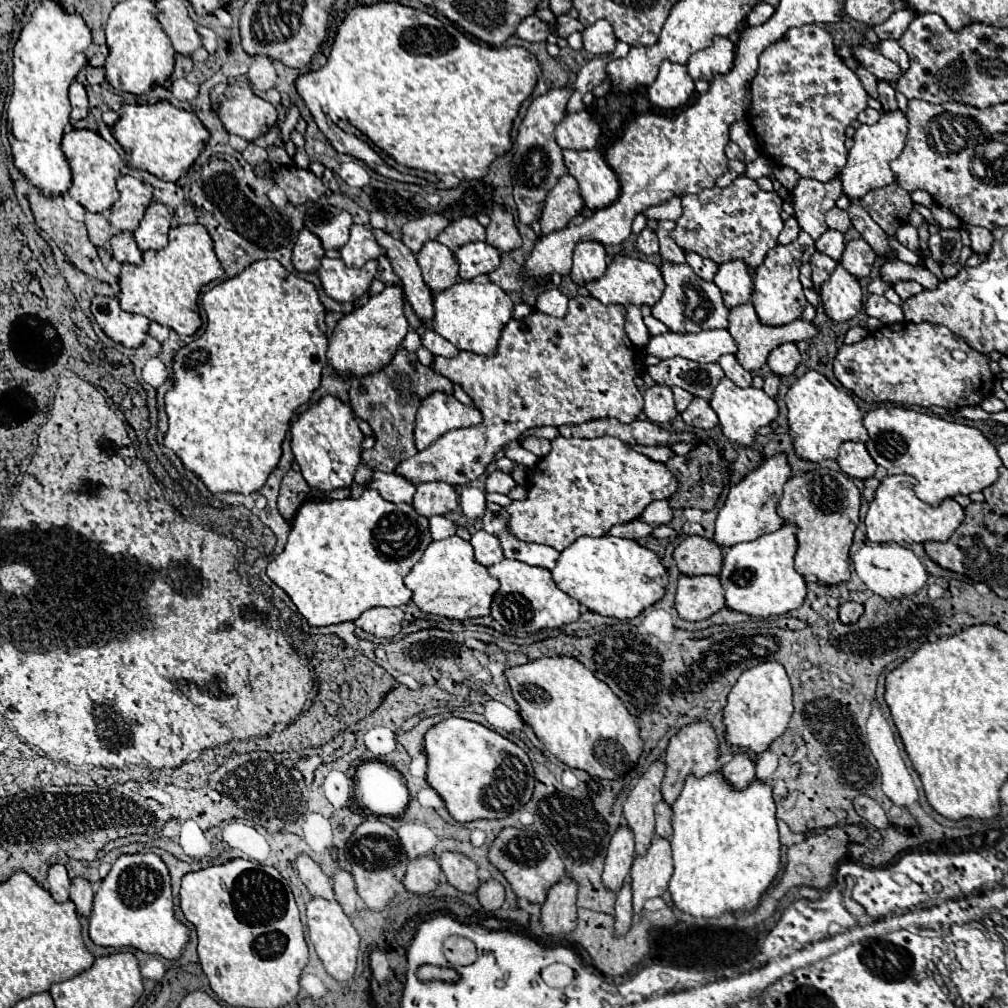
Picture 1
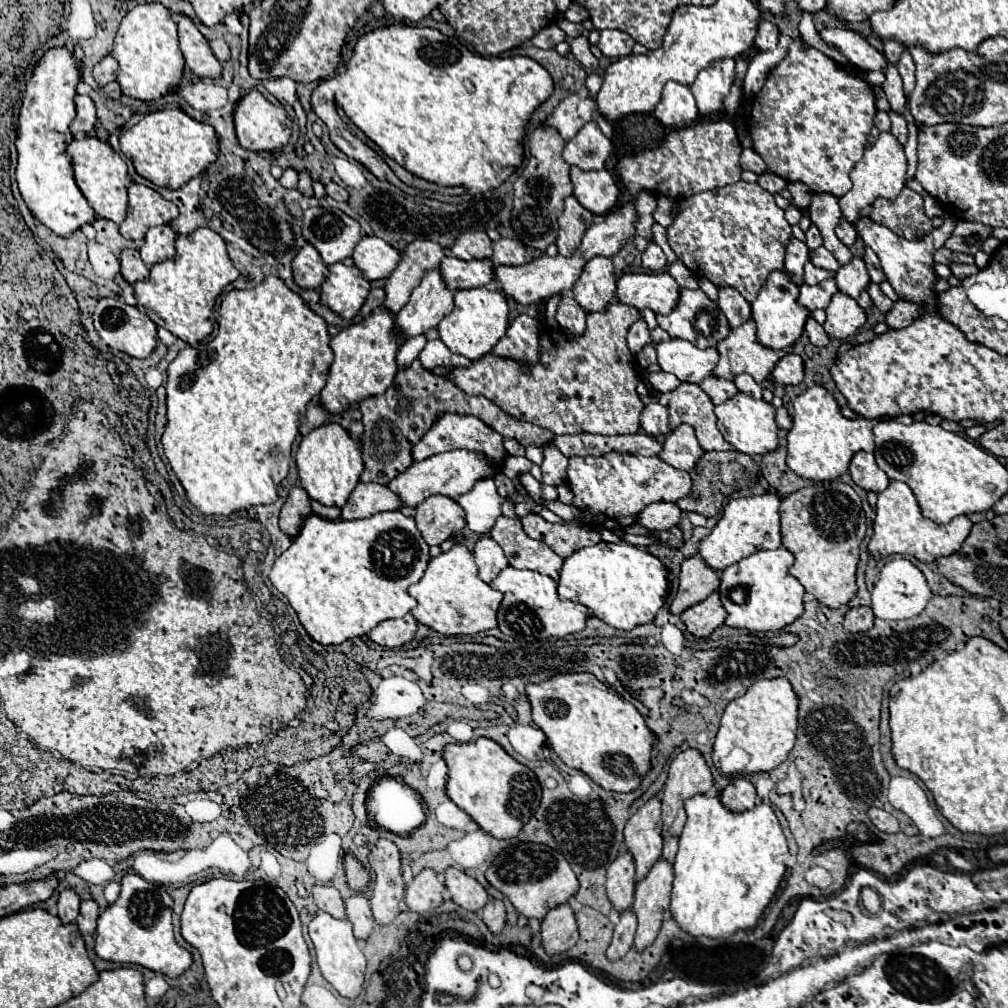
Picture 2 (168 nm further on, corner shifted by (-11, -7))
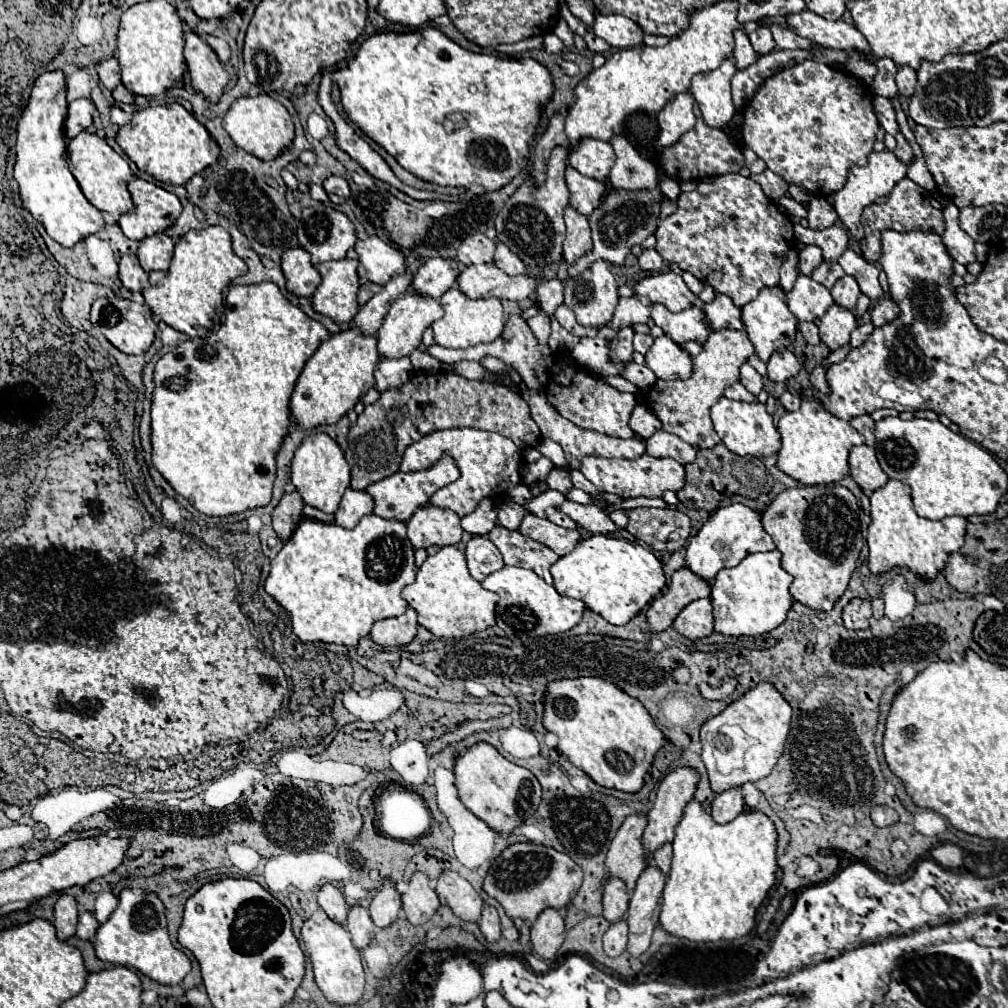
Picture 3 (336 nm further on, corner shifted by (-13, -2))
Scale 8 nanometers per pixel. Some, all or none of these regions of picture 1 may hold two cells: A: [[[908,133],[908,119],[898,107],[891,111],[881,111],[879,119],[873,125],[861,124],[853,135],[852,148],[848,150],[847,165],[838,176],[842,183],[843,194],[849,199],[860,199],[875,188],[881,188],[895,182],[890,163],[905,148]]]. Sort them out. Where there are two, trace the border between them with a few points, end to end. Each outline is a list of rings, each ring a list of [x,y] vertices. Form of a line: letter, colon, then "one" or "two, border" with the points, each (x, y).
A: one

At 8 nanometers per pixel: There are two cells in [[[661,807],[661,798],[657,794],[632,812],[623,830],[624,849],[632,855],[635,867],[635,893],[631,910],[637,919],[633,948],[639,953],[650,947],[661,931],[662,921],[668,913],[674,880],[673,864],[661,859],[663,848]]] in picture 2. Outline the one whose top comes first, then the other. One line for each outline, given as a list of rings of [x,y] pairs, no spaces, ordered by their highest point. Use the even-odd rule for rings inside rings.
[[[657,794],[638,806],[624,827],[623,844],[634,860],[635,882],[642,881],[662,856],[661,807]]]
[[[660,858],[642,881],[635,882],[631,908],[637,919],[633,942],[635,951],[643,953],[661,931],[662,921],[670,905],[673,880],[673,864]]]

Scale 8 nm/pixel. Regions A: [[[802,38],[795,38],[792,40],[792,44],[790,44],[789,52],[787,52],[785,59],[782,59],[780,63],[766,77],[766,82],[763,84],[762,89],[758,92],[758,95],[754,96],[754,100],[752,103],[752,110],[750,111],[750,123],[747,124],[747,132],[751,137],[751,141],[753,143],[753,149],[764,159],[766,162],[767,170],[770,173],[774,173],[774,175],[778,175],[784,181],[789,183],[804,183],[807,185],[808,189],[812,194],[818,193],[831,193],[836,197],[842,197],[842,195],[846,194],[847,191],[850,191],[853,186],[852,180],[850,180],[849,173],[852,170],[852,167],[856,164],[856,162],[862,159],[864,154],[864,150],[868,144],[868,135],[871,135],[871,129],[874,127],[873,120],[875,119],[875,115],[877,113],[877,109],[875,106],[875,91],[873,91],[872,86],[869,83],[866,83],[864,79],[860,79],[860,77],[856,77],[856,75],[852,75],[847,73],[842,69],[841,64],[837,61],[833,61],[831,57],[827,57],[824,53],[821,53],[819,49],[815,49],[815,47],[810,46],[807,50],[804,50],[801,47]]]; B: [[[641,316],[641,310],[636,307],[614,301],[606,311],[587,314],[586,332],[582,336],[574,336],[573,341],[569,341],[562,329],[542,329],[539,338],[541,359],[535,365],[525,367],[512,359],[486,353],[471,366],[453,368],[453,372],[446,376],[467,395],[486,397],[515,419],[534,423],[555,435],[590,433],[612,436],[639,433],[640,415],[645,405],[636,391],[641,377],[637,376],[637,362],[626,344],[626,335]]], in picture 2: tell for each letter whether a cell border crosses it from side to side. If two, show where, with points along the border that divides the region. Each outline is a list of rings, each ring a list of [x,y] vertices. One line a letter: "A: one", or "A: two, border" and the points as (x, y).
A: one
B: one

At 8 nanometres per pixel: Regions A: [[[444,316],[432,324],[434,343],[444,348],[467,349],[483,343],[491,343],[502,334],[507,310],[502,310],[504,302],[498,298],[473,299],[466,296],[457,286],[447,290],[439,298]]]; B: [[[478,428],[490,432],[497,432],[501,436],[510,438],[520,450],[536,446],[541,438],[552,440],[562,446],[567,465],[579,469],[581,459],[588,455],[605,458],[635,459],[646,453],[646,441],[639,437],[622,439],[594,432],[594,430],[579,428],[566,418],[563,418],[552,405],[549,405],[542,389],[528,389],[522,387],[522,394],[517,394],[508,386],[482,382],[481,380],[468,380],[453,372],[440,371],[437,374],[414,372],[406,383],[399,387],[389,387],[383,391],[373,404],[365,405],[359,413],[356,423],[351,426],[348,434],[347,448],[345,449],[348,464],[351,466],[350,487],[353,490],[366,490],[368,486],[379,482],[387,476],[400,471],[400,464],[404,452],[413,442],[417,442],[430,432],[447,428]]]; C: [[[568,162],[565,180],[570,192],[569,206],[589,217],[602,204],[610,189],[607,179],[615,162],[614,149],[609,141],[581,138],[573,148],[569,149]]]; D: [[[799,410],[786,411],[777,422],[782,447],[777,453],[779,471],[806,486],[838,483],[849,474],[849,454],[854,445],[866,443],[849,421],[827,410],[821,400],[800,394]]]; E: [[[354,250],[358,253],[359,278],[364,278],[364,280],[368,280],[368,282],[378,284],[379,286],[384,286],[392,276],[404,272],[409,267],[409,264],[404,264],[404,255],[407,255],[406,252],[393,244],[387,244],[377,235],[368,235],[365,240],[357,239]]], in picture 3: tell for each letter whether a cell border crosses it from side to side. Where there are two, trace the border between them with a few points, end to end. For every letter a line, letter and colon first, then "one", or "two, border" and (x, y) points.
A: one
B: two, border (521, 395), (529, 408), (531, 418), (536, 424), (541, 437)
C: two, border (569, 166), (571, 165), (584, 175), (606, 181)
D: one
E: one

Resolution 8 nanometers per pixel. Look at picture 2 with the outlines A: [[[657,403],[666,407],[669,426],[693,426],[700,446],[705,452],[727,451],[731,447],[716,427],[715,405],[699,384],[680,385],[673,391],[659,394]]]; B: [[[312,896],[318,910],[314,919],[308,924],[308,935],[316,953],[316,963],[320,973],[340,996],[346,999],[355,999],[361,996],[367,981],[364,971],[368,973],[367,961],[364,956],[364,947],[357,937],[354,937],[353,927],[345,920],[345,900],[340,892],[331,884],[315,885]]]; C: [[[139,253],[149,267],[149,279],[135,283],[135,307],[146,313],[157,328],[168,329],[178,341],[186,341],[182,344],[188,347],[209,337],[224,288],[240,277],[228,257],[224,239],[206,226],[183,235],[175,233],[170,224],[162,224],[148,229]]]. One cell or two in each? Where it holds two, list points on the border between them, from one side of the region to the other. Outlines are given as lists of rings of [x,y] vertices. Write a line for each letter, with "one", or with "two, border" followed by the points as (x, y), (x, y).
A: one
B: two, border (318, 911), (321, 909), (335, 918), (344, 920)
C: two, border (177, 234), (174, 242), (174, 256), (162, 262), (156, 262), (149, 268)

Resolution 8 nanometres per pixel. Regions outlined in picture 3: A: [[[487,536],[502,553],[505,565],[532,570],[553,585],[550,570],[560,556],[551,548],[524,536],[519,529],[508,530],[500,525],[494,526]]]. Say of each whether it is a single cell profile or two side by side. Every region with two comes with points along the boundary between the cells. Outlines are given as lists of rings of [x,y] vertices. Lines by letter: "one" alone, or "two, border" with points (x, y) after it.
A: one

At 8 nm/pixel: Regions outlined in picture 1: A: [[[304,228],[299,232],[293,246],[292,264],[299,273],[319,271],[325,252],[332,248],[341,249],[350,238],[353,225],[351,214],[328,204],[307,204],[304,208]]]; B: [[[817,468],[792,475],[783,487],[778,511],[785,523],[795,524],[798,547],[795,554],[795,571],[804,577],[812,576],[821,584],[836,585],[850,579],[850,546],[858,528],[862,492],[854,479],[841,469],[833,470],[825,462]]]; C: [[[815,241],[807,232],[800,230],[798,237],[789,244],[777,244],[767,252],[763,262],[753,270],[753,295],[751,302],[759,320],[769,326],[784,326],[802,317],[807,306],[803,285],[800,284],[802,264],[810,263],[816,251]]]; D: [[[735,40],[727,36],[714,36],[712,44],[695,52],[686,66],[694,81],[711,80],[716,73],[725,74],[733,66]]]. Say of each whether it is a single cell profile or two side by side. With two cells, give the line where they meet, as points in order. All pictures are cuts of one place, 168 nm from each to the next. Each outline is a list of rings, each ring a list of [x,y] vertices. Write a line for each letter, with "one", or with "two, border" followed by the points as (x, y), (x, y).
A: two, border (304, 228), (306, 227), (318, 237), (325, 251)
B: one
C: one
D: one

